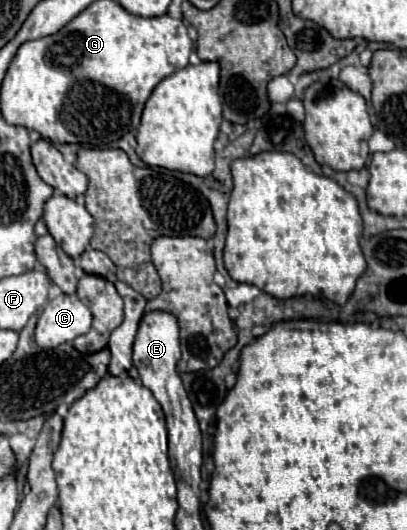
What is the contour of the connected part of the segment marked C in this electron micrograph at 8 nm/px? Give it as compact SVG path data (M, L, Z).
M75 294L49 300L37 320L35 342L43 350L71 342L91 328L91 312Z

